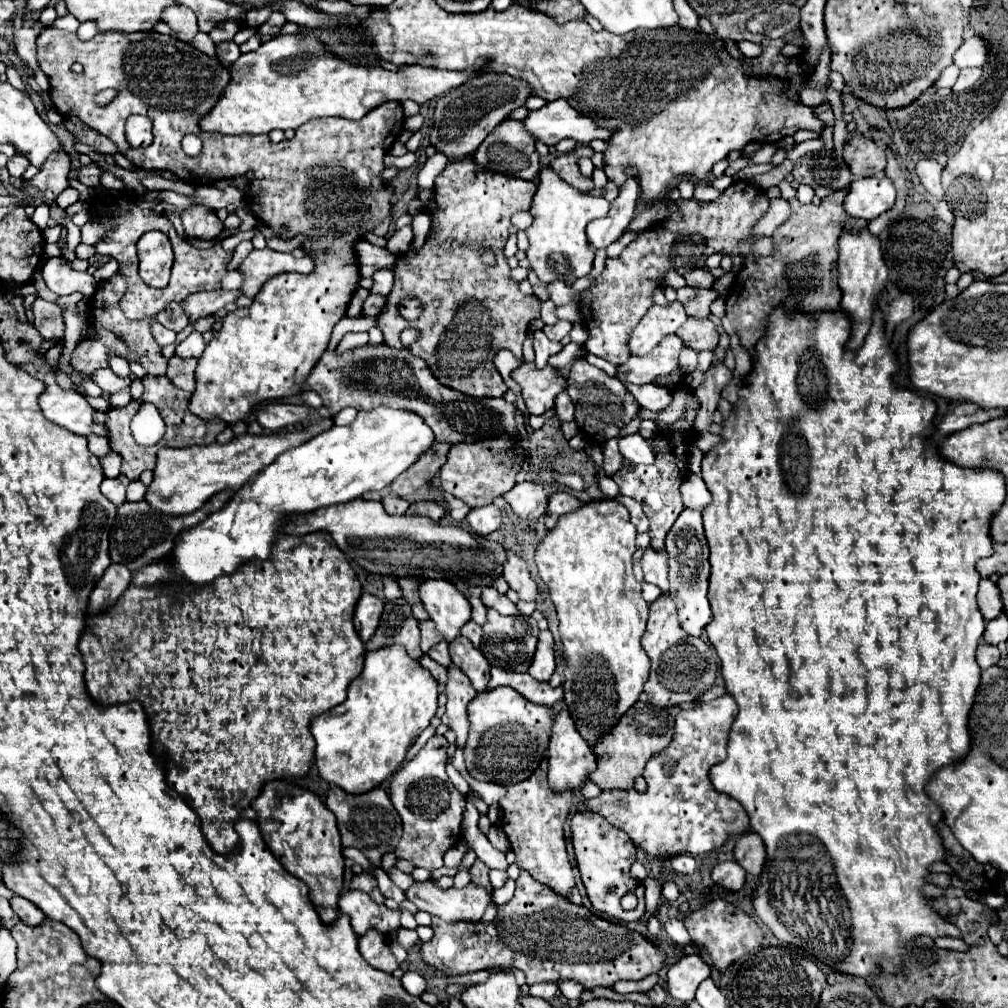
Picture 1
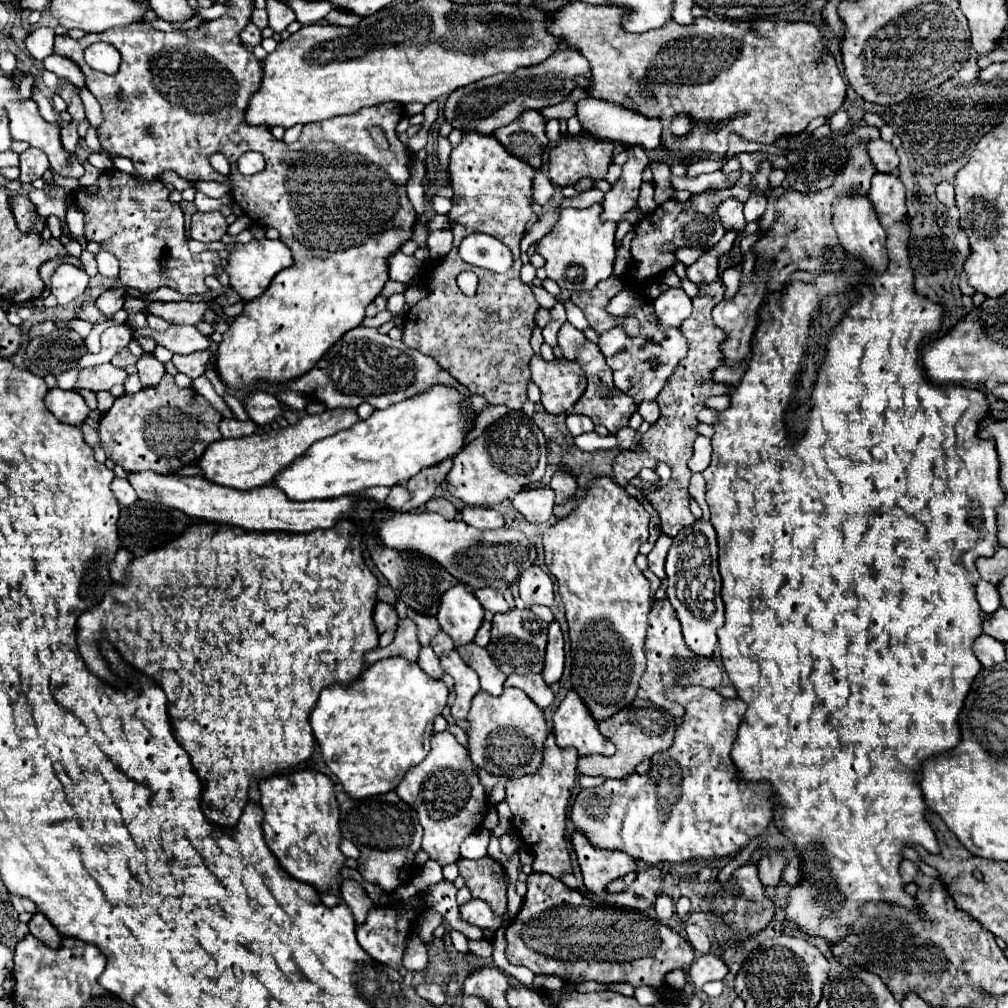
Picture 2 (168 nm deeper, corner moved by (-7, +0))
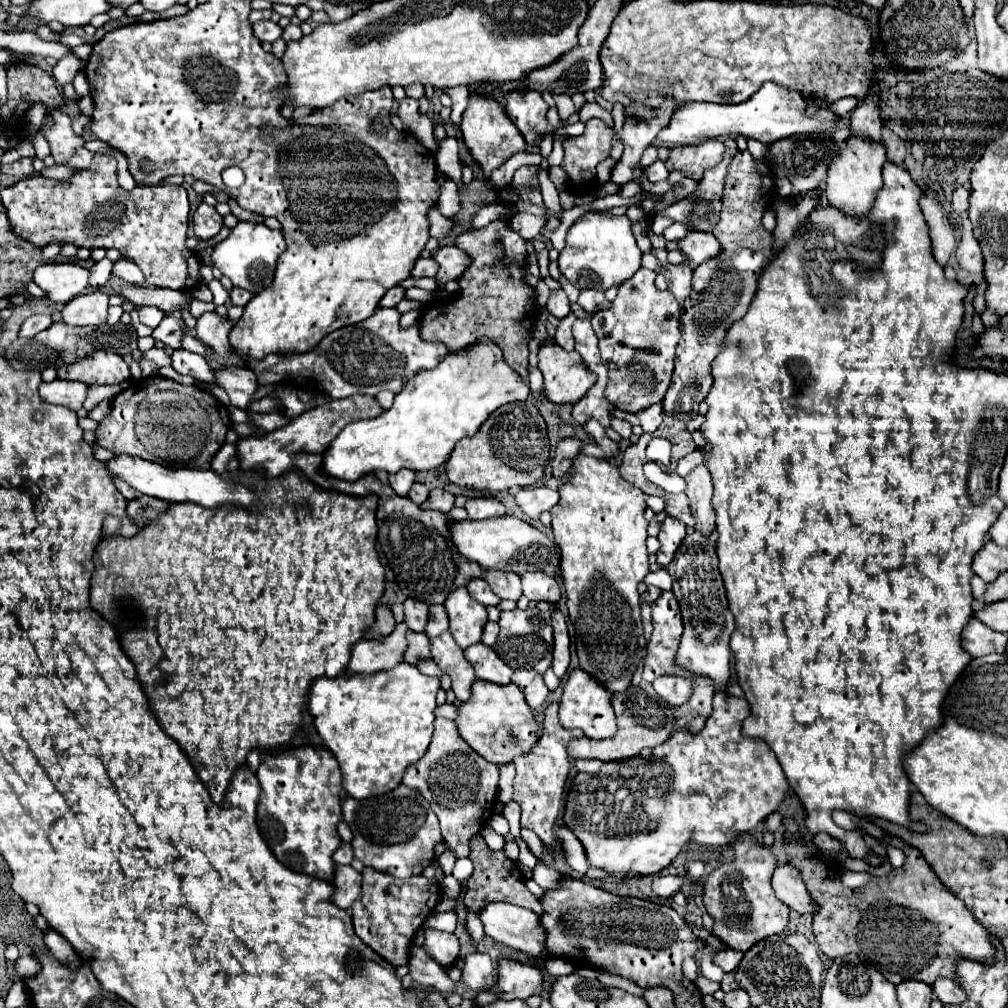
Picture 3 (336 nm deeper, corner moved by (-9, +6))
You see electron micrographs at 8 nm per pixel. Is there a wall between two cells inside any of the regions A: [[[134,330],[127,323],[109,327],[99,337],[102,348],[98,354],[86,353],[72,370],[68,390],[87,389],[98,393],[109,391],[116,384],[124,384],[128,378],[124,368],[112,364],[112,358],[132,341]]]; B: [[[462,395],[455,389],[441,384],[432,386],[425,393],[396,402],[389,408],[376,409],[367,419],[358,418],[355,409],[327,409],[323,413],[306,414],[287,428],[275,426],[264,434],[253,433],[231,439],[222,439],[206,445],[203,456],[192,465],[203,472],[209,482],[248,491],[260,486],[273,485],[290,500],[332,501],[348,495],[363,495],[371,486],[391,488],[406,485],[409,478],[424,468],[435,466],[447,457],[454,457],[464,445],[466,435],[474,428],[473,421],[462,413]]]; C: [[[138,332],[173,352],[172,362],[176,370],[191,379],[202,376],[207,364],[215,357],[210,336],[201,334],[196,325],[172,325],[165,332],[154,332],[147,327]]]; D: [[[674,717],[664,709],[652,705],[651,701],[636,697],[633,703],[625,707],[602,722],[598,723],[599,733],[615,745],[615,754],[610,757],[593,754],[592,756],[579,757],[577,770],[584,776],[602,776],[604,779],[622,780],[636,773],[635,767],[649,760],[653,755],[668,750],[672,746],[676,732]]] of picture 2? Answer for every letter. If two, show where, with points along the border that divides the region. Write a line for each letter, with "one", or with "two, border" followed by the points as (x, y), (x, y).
A: two, border (111, 362), (107, 361), (91, 367), (84, 367), (78, 373), (73, 384), (76, 387)
B: two, border (360, 419), (349, 427), (315, 441), (281, 469), (270, 484)
C: two, border (211, 348), (206, 347), (186, 354), (174, 355)
D: one

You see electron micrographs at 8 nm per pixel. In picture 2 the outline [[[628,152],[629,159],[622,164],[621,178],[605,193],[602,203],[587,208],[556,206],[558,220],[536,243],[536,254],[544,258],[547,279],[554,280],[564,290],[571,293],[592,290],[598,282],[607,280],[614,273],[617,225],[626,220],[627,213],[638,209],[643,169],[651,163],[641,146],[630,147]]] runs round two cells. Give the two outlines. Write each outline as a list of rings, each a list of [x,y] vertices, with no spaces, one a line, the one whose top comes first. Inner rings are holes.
[[[641,146],[628,148],[629,159],[622,164],[621,178],[613,183],[609,192],[605,193],[600,217],[604,221],[614,222],[626,220],[626,214],[638,209],[639,189],[642,183],[643,169],[650,165],[646,151]]]
[[[601,203],[587,208],[558,205],[555,209],[558,220],[536,243],[536,254],[544,258],[547,279],[554,280],[560,288],[571,293],[592,290],[598,282],[607,280],[614,273],[618,249],[615,245],[615,232],[618,226],[600,217],[603,212]]]

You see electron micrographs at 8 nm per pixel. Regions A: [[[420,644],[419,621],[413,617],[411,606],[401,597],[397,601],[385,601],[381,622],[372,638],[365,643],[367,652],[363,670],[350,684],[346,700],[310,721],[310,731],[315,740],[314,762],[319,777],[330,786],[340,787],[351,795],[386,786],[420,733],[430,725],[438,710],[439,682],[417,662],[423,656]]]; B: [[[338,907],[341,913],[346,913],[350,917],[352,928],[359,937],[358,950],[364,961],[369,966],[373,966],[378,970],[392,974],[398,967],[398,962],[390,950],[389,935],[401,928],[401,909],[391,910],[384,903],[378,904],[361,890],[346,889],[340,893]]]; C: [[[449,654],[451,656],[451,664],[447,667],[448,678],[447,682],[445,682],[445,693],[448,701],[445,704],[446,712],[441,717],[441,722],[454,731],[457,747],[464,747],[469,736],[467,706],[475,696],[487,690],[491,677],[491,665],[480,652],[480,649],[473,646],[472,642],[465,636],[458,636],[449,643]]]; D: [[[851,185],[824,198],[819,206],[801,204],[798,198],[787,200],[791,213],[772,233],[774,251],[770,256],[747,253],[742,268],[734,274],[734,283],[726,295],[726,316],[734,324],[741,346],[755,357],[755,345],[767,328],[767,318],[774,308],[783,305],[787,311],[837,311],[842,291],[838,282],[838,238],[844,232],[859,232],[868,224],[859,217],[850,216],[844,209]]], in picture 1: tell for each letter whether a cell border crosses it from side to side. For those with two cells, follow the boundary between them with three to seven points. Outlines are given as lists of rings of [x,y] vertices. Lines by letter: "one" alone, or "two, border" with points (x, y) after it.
A: two, border (367, 651), (380, 649), (386, 645), (399, 644), (416, 661)
B: two, border (388, 935), (377, 929), (370, 928), (358, 936)
C: two, border (451, 663), (459, 667), (470, 680), (471, 686), (478, 693)
D: one

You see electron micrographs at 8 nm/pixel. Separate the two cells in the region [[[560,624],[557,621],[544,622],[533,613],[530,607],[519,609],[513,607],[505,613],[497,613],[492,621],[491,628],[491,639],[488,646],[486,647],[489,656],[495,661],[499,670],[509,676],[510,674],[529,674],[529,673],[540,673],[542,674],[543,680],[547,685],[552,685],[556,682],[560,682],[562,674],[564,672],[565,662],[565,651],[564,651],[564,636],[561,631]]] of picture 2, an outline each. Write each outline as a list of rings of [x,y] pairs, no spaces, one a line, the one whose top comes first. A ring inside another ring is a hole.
[[[513,607],[505,613],[497,613],[492,621],[491,628],[491,639],[488,646],[486,647],[489,656],[495,661],[499,670],[509,676],[510,674],[529,674],[529,673],[540,673],[542,672],[545,655],[546,655],[546,645],[547,645],[547,633],[548,633],[548,623],[544,622],[533,613],[530,607],[525,607],[519,609]]]
[[[557,621],[548,624],[546,655],[542,672],[540,672],[547,685],[560,682],[564,672],[564,636],[561,629]]]

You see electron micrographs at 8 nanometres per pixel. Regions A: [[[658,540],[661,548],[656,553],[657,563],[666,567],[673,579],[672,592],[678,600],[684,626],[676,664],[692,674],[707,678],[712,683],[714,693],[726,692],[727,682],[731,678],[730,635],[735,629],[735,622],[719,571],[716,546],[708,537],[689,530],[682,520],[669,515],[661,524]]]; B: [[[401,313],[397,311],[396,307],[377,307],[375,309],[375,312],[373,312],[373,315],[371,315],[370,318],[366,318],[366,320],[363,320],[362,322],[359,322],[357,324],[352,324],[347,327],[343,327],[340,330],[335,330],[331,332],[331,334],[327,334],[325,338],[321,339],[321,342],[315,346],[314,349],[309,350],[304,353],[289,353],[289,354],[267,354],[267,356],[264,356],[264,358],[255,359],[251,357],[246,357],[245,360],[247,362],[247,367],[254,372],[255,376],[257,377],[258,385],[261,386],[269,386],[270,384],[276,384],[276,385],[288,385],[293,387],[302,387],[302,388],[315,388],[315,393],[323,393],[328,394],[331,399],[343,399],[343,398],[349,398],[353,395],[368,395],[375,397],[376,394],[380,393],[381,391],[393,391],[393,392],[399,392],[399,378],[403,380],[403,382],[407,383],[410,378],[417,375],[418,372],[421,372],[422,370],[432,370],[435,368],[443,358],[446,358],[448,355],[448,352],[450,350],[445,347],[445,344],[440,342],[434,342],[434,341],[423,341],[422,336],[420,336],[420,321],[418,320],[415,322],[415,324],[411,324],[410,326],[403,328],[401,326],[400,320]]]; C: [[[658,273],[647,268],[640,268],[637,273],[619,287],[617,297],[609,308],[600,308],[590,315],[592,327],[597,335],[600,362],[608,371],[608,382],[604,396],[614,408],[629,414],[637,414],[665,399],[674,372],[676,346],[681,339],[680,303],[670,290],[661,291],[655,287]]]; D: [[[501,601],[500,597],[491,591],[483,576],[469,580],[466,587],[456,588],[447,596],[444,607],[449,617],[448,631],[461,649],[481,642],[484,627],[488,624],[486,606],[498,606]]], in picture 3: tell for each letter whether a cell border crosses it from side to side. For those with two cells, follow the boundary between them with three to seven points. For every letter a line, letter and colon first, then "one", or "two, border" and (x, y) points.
A: two, border (689, 530), (677, 549), (666, 567)
B: one
C: one
D: two, border (466, 586), (468, 593), (485, 606)

